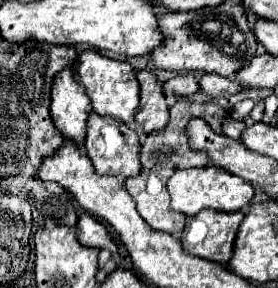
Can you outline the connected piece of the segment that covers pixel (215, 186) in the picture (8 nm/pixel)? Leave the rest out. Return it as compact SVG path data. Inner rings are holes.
M215 166L179 170L179 172L175 172L175 176L169 178L167 190L171 194L171 208L185 216L195 216L205 208L223 210L223 212L241 210L253 198L253 186L247 180L243 180L227 170L215 168Z

